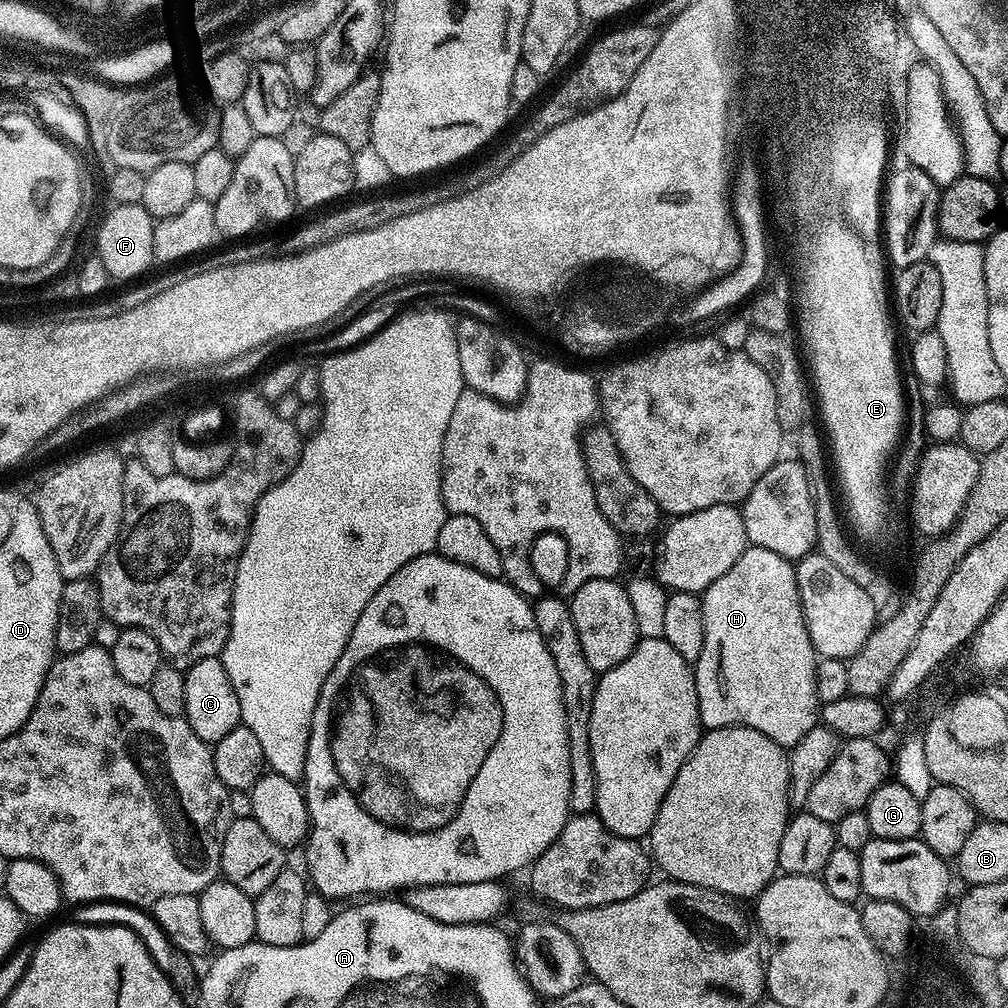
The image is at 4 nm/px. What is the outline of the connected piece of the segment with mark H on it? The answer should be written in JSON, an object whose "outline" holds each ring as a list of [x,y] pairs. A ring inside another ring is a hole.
{"outline":[[[749,546],[744,549],[738,562],[734,562],[734,566],[730,566],[730,570],[726,574],[722,574],[722,578],[718,578],[710,587],[704,589],[700,605],[704,619],[704,641],[702,642],[702,654],[694,661],[694,671],[701,725],[708,730],[737,726],[753,728],[766,734],[766,738],[778,742],[781,748],[791,749],[792,745],[797,744],[810,729],[817,727],[818,724],[818,701],[816,699],[816,661],[818,657],[815,646],[810,642],[810,634],[804,625],[804,611],[800,605],[793,561],[774,554],[774,550]]]}

